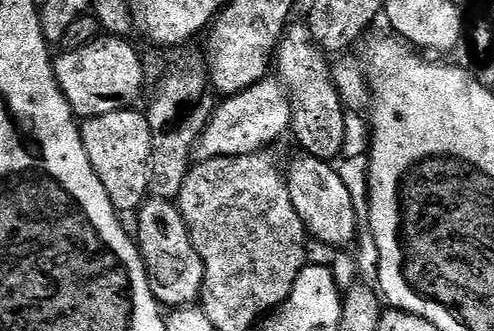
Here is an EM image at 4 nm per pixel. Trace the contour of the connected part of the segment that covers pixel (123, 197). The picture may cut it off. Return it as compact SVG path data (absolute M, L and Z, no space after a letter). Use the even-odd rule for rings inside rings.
M129 108L118 112L106 112L106 116L94 116L79 123L82 144L90 164L106 188L112 207L117 212L139 211L150 194L152 181L152 137L147 113Z

